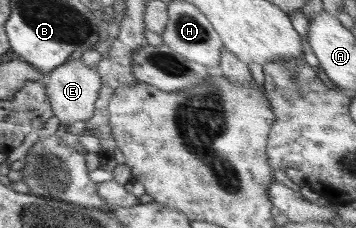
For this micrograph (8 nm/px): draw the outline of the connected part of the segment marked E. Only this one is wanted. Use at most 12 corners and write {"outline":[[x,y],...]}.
{"outline":[[80,59],[53,68],[44,85],[68,127],[94,115],[102,83]]}

